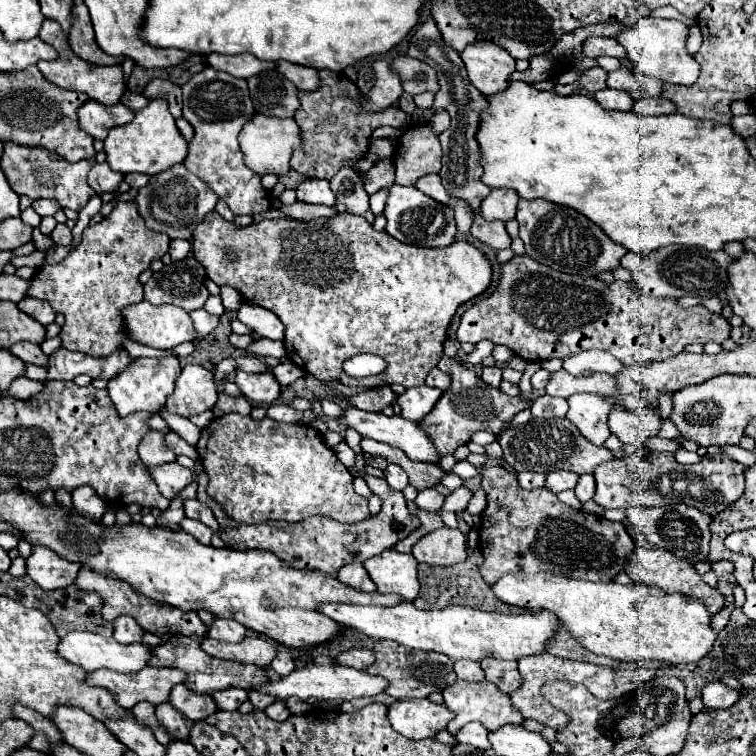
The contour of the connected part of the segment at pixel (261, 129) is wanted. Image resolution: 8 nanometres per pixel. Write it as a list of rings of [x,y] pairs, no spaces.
[[[256,113],[240,131],[238,141],[242,145],[244,163],[258,175],[274,173],[274,175],[286,175],[290,171],[290,157],[300,143],[300,131],[296,127],[294,119],[280,119],[280,117],[268,117]]]

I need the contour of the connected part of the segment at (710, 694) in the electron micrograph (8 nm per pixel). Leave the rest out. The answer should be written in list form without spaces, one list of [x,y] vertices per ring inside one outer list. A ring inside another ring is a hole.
[[[712,681],[702,691],[702,701],[708,709],[730,709],[740,699],[740,691],[730,689],[720,681]]]

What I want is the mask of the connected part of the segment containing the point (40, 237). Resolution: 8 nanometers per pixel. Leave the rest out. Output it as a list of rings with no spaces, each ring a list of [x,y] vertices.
[[[38,227],[33,229],[32,240],[36,250],[48,250],[54,245],[50,237],[43,235]]]

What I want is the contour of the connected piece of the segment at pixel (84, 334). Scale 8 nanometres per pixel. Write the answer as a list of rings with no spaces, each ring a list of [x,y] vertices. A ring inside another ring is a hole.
[[[132,201],[118,203],[110,213],[110,217],[84,229],[82,243],[74,251],[70,251],[64,257],[64,261],[60,261],[58,265],[40,267],[40,271],[30,283],[28,295],[48,301],[54,311],[60,311],[66,317],[66,323],[59,335],[62,339],[61,347],[68,351],[82,351],[92,355],[110,355],[122,349],[122,341],[128,339],[122,329],[120,309],[142,301],[142,285],[138,281],[138,275],[146,271],[154,259],[162,259],[168,253],[168,243],[170,243],[168,235],[150,231],[144,225],[144,219],[140,219],[136,205]]]

